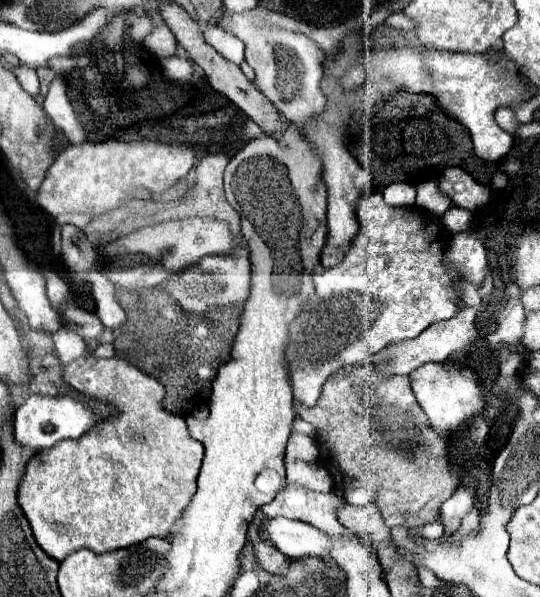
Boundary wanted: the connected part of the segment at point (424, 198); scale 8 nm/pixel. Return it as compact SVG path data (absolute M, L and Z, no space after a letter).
M428 180L428 182L422 182L422 184L418 186L416 206L432 212L434 216L442 216L442 214L452 206L452 202L450 202L448 196L440 194L436 180Z

